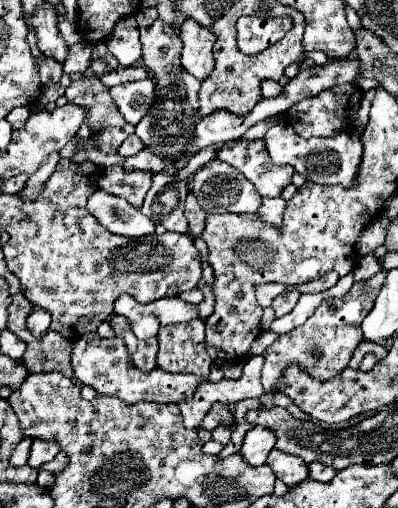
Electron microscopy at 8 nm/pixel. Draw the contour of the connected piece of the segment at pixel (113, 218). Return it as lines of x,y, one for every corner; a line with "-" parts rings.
103,190
95,192
89,198
87,210
97,218
97,222
103,228
107,228
113,234
139,238
145,234
153,234
155,230
155,222
145,214
141,214
137,206

